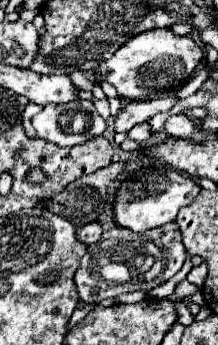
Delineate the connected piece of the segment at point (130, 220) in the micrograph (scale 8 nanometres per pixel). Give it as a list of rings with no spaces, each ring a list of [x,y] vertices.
[[[154,162],[150,166],[144,166],[140,170],[134,170],[130,176],[126,176],[114,196],[112,202],[112,218],[114,224],[120,228],[128,228],[132,232],[146,232],[150,228],[158,228],[170,220],[176,218],[178,210],[186,204],[190,204],[190,200],[194,200],[194,196],[198,196],[200,186],[190,178],[184,176],[176,170],[166,170],[162,168],[162,164]]]

